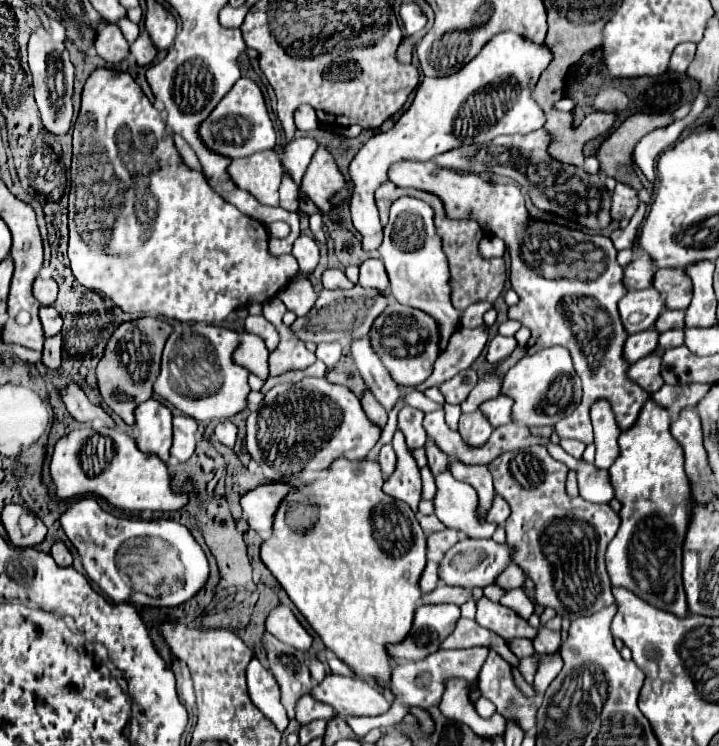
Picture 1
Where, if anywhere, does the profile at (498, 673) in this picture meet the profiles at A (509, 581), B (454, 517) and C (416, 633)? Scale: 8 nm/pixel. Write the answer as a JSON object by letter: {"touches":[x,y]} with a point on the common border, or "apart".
{"A":"apart","B":"apart","C":"apart"}

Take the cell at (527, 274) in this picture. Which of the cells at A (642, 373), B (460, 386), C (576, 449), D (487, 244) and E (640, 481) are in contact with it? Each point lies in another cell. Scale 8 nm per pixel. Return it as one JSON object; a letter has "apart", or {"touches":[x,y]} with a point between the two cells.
{"A":{"touches":[635,382]},"B":"apart","C":{"touches":[574,439]},"D":{"touches":[497,237]},"E":{"touches":[637,416]}}

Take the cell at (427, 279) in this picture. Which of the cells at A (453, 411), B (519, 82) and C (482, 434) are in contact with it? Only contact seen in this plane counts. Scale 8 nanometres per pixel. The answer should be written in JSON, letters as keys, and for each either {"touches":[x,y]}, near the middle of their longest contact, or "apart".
{"A":"apart","B":{"touches":[382,237]},"C":"apart"}

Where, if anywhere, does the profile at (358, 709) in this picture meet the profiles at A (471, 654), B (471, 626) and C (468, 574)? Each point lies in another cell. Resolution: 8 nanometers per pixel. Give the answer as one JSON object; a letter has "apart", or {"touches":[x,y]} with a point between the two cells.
{"A":{"touches":[388,709]},"B":"apart","C":"apart"}

